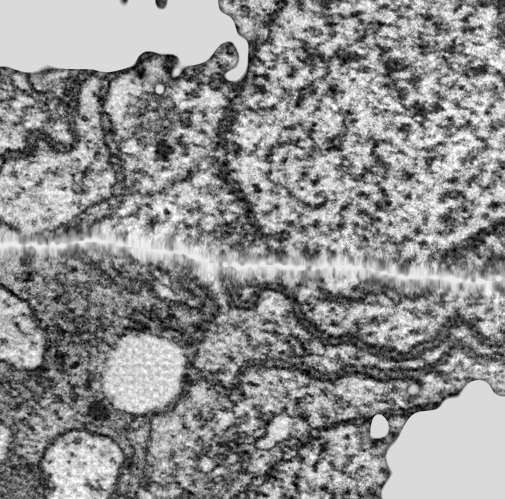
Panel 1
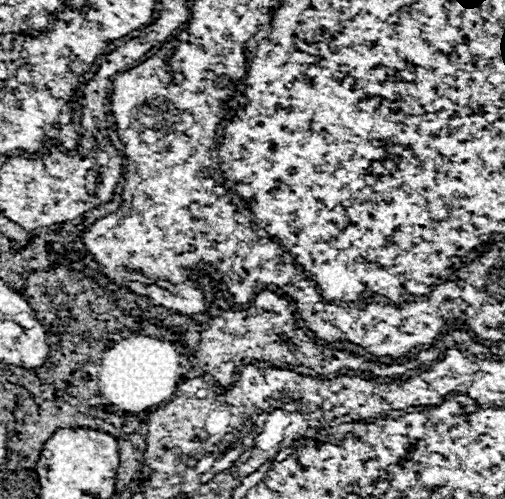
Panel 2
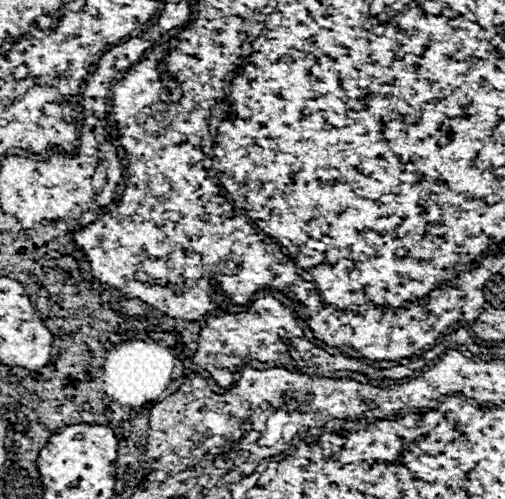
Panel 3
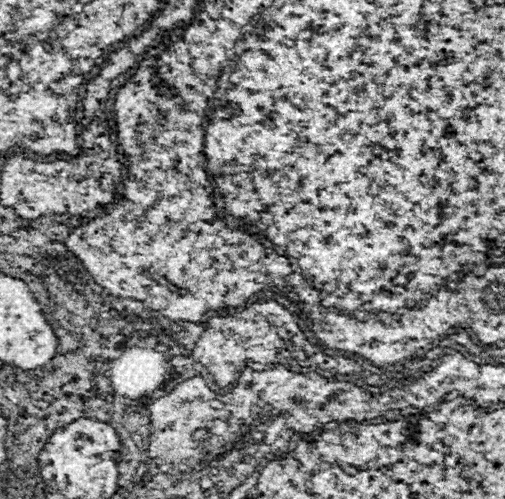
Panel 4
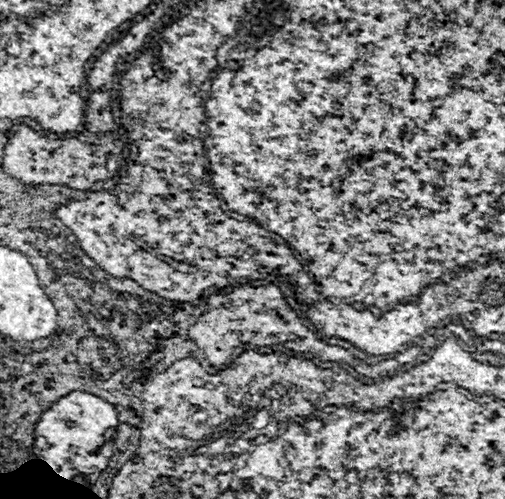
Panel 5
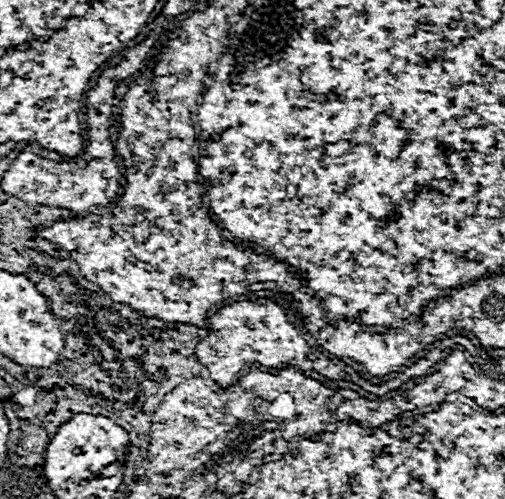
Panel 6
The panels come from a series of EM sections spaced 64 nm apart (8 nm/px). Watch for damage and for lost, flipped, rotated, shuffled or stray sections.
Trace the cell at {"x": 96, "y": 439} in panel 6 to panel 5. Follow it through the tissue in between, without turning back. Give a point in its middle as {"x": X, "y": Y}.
{"x": 65, "y": 436}

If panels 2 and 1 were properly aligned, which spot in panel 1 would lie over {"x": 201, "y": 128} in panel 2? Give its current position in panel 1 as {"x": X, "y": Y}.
{"x": 197, "y": 128}

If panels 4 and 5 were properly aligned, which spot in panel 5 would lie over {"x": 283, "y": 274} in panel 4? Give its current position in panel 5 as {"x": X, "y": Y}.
{"x": 281, "y": 257}

